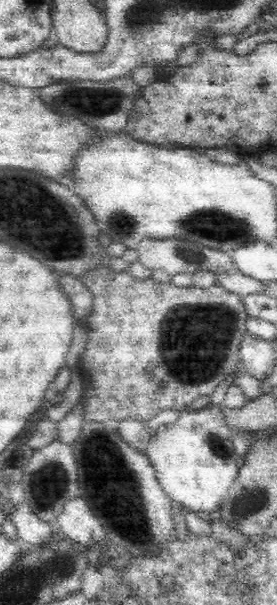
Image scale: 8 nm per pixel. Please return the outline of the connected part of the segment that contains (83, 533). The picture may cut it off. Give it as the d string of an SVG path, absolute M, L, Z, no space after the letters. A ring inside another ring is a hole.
M81 497L65 503L64 509L58 514L58 529L64 535L64 539L78 545L79 548L87 550L92 547L97 548L99 541L104 539L104 529L100 525L100 521L90 513L90 509L86 507L84 500Z

